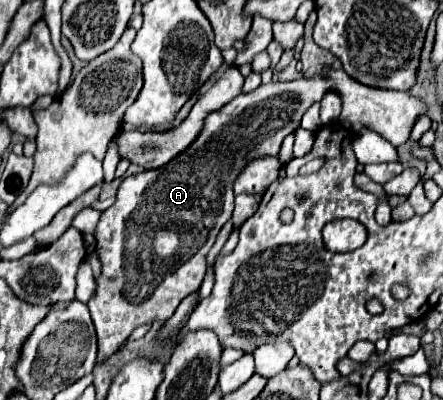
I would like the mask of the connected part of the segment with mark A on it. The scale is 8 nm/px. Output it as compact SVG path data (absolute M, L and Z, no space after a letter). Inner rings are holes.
M327 70L317 72L309 80L301 78L293 82L261 84L257 90L237 96L221 110L209 114L203 132L183 154L179 154L159 170L149 170L125 178L119 186L117 202L99 218L99 224L95 228L95 250L97 258L101 258L101 274L95 278L97 286L93 298L87 302L97 330L97 362L103 362L111 354L115 354L119 346L129 338L129 334L147 320L169 320L179 302L199 290L205 276L205 256L215 244L219 230L231 218L233 182L239 176L241 168L249 160L259 156L279 156L285 136L299 128L303 114L327 92L335 92L343 100L341 126L349 126L351 132L359 132L361 126L369 128L391 142L395 148L409 140L413 124L421 114L427 112L425 102L407 92L369 88L349 78L343 70ZM193 170L201 172L199 180L197 176L193 176Z

